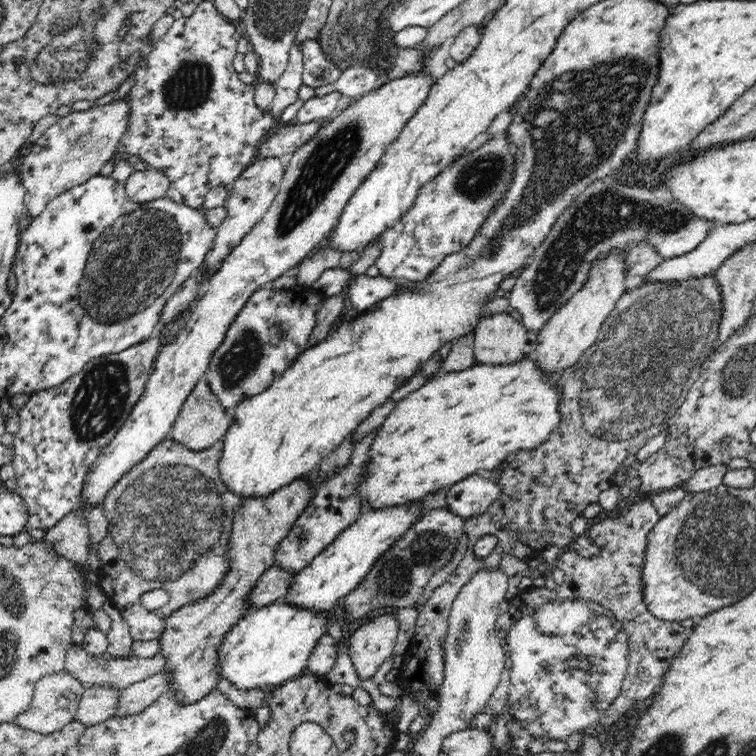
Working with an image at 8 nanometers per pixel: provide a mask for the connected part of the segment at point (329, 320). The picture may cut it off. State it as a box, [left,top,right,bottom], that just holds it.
[307,290,348,348]

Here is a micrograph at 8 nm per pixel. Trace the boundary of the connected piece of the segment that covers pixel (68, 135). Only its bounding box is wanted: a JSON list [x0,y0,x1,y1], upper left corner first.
[17,98,129,218]

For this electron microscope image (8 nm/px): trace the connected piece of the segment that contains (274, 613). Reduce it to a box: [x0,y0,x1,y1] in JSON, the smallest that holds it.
[217,600,327,690]

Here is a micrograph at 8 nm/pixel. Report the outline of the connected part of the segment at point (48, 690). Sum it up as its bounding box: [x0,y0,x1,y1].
[14,670,86,734]

